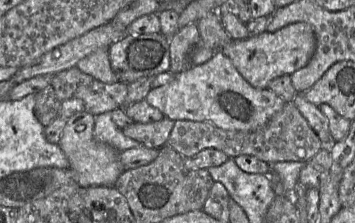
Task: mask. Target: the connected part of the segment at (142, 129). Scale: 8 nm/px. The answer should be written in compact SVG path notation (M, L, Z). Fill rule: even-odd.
M163 118L152 123L131 123L122 128L125 136L139 141L144 147L161 148L167 144L175 121Z

